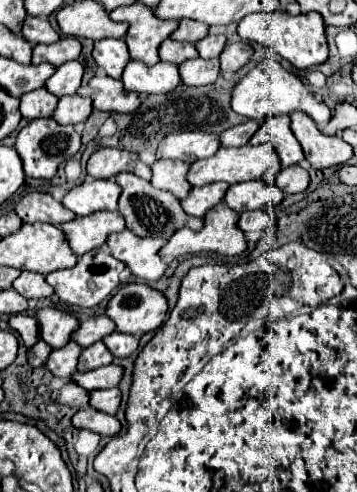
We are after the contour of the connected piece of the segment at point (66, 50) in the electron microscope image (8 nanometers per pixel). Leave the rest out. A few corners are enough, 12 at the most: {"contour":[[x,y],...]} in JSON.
{"contour":[[65,37],[33,47],[33,63],[59,67],[77,59],[79,39]]}

